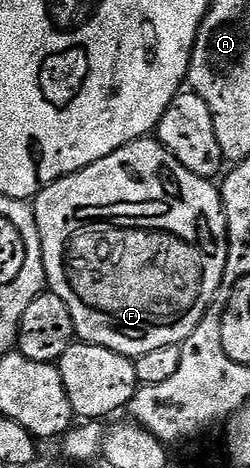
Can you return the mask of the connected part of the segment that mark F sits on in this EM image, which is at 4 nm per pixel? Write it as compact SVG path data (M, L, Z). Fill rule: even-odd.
M155 138L134 140L121 146L113 154L77 170L60 180L54 180L34 197L33 211L41 238L41 254L47 275L46 287L69 306L76 337L84 344L100 344L122 356L137 357L149 354L149 350L161 350L161 346L182 345L189 334L201 322L208 306L214 302L217 290L223 281L227 265L227 219L223 213L223 197L211 180L202 180L193 174L167 148Z

